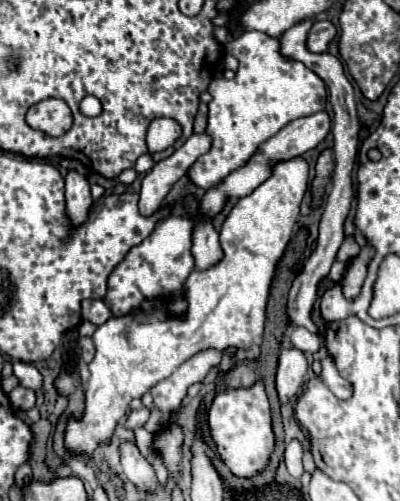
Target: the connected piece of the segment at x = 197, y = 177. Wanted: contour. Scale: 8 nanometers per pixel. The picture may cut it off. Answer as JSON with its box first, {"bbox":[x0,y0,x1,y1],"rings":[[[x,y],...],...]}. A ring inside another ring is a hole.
{"bbox":[188,31,326,189],"rings":[[[248,31],[228,41],[224,49],[240,61],[240,69],[230,81],[214,77],[209,84],[212,101],[208,103],[206,133],[212,139],[212,147],[188,171],[188,179],[200,189],[210,189],[230,171],[242,167],[264,141],[290,121],[314,115],[326,107],[324,81],[300,61],[282,57],[278,39],[260,31]]]}

